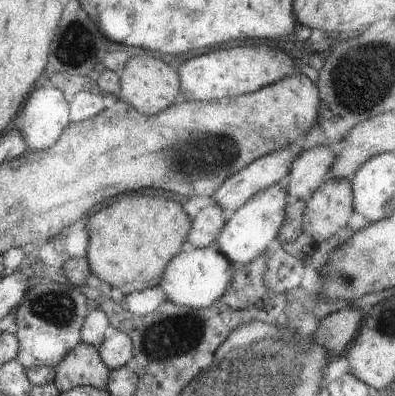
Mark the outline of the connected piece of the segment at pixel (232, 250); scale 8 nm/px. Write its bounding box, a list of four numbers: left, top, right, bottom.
[212,184,291,264]

